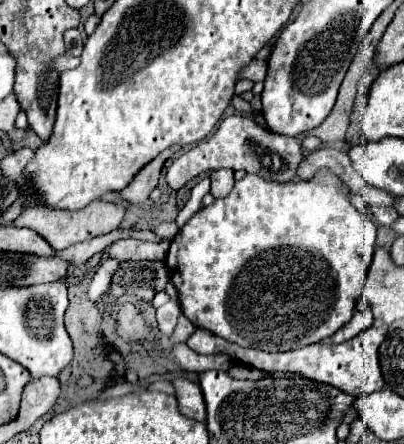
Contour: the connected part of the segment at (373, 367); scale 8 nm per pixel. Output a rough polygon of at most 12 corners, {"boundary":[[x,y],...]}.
{"boundary":[[388,326],[336,346],[262,352],[196,330],[198,354],[224,352],[266,372],[298,372],[354,398],[384,386],[378,346]]}

